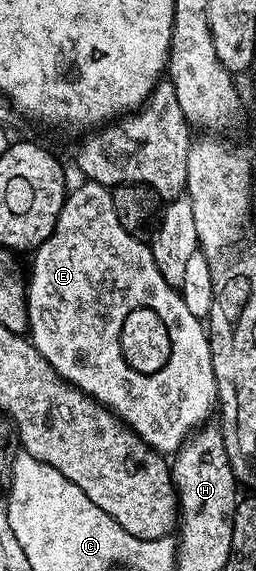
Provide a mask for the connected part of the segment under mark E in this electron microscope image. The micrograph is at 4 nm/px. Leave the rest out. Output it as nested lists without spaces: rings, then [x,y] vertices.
[[[83,180],[82,185],[78,185],[69,190],[66,194],[66,202],[60,211],[60,219],[56,219],[56,227],[52,235],[40,246],[33,250],[34,266],[28,273],[28,284],[26,287],[26,307],[27,319],[29,321],[28,339],[48,359],[48,363],[63,379],[70,385],[76,386],[81,393],[87,393],[95,401],[99,401],[106,408],[111,409],[123,421],[127,427],[133,431],[137,437],[155,449],[157,453],[163,455],[173,455],[178,452],[178,448],[185,443],[186,438],[199,428],[207,420],[206,417],[216,409],[218,399],[218,384],[212,371],[212,351],[210,350],[210,338],[205,324],[198,322],[198,317],[209,318],[212,311],[212,271],[208,267],[208,259],[201,251],[196,251],[188,259],[186,270],[184,271],[184,283],[181,290],[174,289],[160,275],[160,267],[156,267],[156,259],[152,255],[149,244],[142,243],[141,236],[129,233],[120,223],[120,219],[114,210],[114,194],[107,186],[95,181]]]

